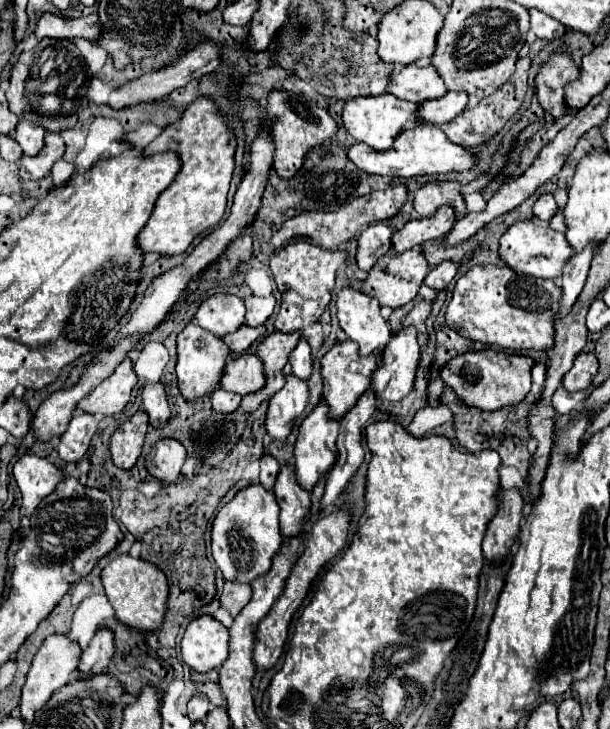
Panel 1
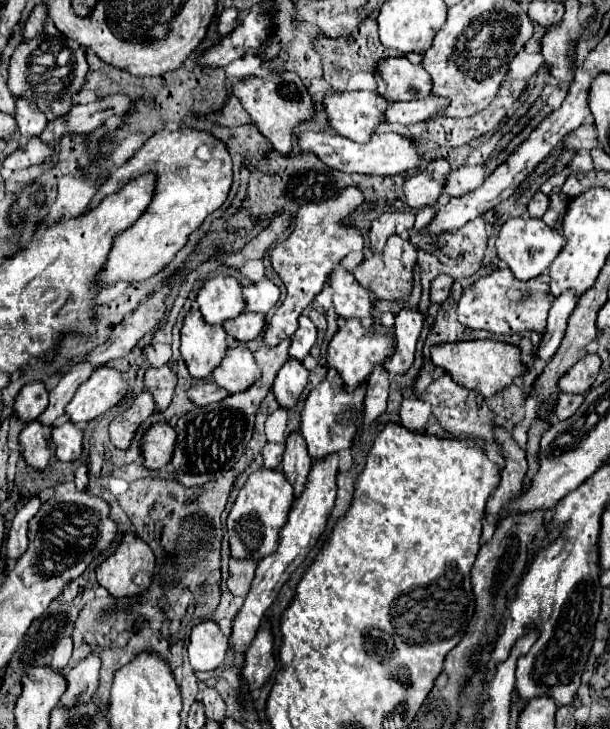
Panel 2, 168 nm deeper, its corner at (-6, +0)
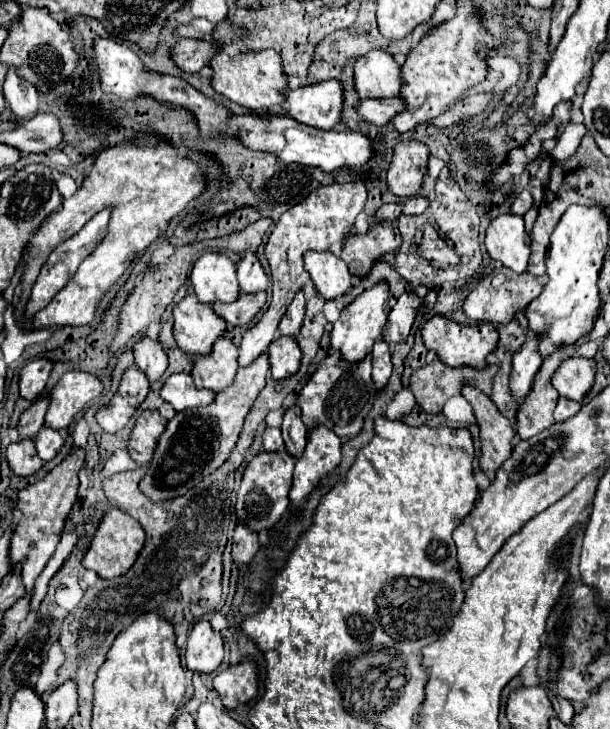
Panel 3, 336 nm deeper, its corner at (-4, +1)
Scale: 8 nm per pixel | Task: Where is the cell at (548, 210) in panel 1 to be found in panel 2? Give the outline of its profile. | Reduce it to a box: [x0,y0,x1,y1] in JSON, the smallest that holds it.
[526,191,550,217]

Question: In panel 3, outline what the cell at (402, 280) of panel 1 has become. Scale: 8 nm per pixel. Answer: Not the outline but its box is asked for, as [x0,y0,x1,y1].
[342,222,402,280]

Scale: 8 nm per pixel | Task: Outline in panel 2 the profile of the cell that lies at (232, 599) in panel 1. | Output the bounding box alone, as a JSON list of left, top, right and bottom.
[228,557,256,597]

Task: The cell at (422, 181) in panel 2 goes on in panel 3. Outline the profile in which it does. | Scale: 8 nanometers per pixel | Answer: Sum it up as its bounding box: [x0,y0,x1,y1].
[388,140,430,198]

